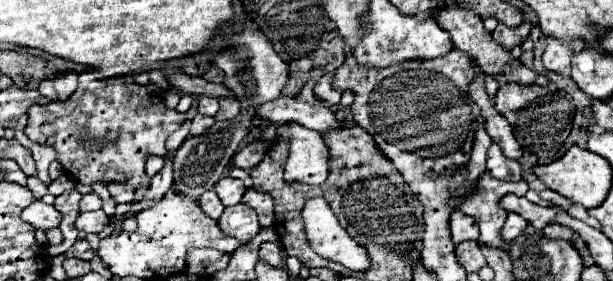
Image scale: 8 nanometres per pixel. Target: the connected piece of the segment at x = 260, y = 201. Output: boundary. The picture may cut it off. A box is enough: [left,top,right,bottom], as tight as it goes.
[241,190,273,226]

